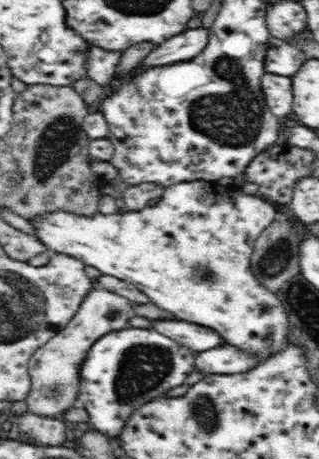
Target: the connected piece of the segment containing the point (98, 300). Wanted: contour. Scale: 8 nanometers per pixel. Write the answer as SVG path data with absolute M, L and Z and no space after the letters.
M97 286L91 289L81 301L72 320L43 347L32 353L28 363L31 387L29 395L24 399L28 411L50 418L52 415L63 414L63 411L76 405L79 369L87 358L91 345L106 333L129 328L129 320L135 316L131 301L127 301L125 297L119 297L112 291Z

